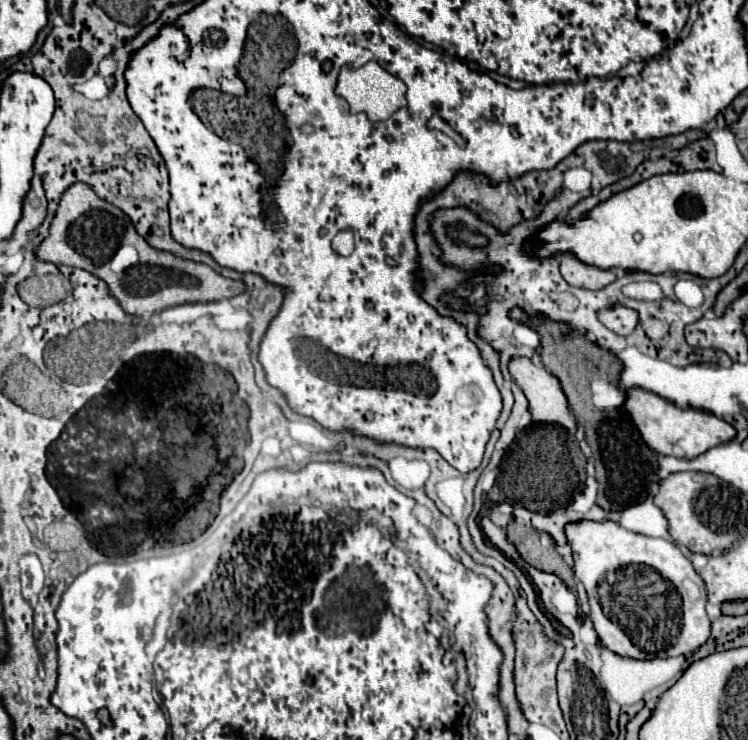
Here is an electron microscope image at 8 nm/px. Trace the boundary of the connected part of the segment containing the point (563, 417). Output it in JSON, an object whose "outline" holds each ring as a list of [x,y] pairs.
{"outline":[[[512,358],[510,374],[530,402],[532,422],[554,422],[564,428],[578,428],[568,398],[550,370],[534,364],[530,358]]]}

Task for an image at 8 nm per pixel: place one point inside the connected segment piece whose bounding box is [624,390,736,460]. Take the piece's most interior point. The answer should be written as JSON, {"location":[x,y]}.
{"location":[666,428]}

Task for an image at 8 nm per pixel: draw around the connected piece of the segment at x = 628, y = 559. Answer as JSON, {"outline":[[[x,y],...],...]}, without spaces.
{"outline":[[[590,520],[568,524],[566,526],[566,536],[568,536],[570,548],[574,550],[574,560],[576,560],[574,574],[576,574],[576,578],[580,578],[580,582],[584,584],[584,588],[588,592],[588,600],[590,600],[590,608],[592,608],[590,618],[594,622],[594,628],[596,628],[596,632],[600,636],[602,646],[606,646],[610,652],[616,652],[620,656],[640,658],[640,660],[650,660],[650,658],[658,658],[658,656],[670,658],[670,656],[680,656],[680,654],[694,652],[696,648],[700,648],[708,640],[708,636],[710,636],[710,618],[706,614],[706,588],[704,588],[704,582],[702,582],[700,576],[698,576],[698,582],[696,582],[696,570],[694,570],[692,562],[672,542],[668,542],[664,538],[650,538],[650,536],[642,536],[642,534],[636,534],[636,532],[628,532],[622,526],[618,526],[616,522],[590,522]]]}

